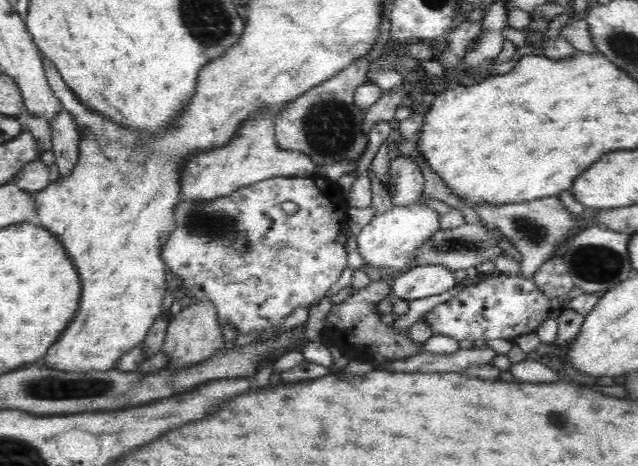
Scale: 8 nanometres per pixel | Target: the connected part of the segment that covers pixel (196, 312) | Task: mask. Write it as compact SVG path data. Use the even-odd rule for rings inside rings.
M209 300L195 301L190 307L181 309L174 320L169 323L162 349L162 353L170 356L170 361L166 366L181 368L190 367L192 364L201 364L224 347L223 337L214 303Z

